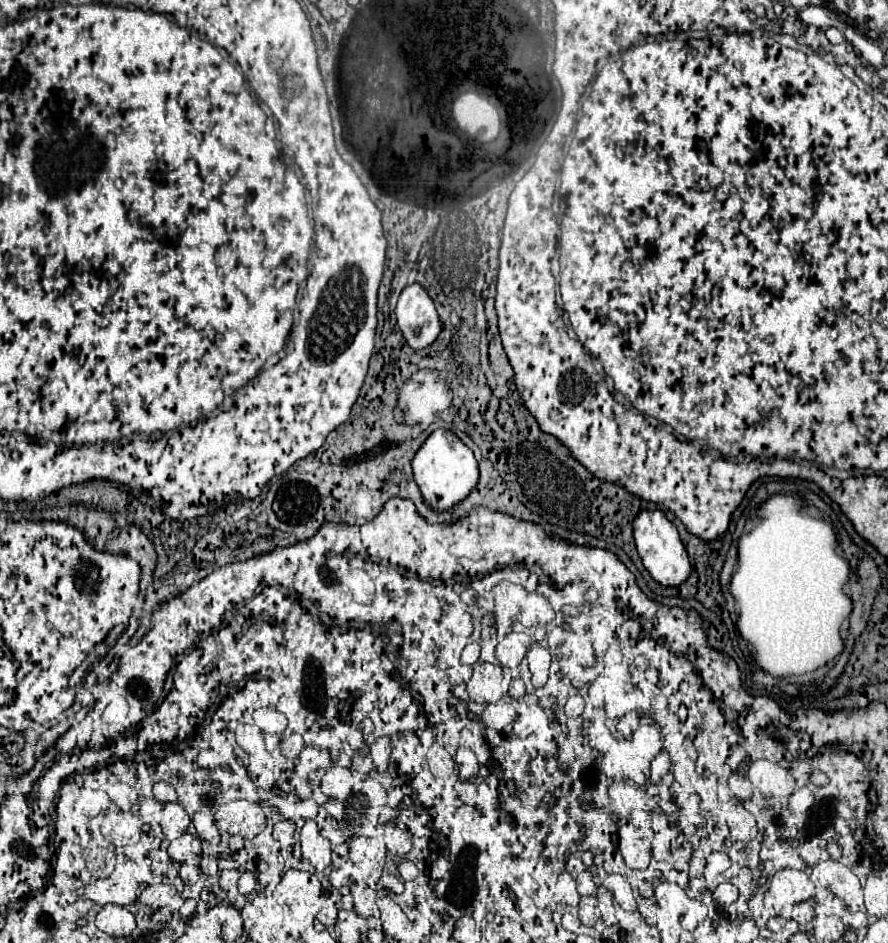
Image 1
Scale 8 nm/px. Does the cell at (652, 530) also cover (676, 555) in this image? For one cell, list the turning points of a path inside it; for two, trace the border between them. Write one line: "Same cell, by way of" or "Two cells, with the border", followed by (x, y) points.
Same cell, by way of (668, 556)

